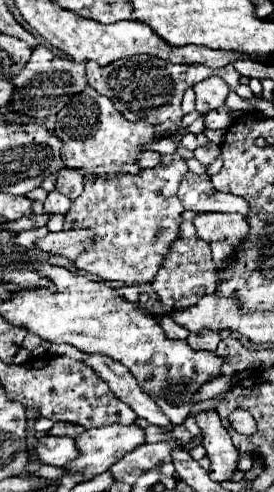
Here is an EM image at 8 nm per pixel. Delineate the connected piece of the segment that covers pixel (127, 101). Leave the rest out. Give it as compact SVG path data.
M148 54L148 60L144 60L144 56L130 56L130 58L122 58L122 60L116 60L108 66L98 66L96 62L88 62L86 64L86 78L88 78L88 84L102 96L110 98L114 104L116 104L116 110L122 112L128 120L148 120L148 122L154 122L154 124L162 124L164 120L170 120L170 128L168 128L168 134L162 134L164 136L170 136L180 120L182 120L182 110L180 110L180 102L182 102L182 96L184 92L194 86L198 80L204 80L208 76L220 76L224 78L224 82L228 84L230 90L236 90L240 85L240 74L234 70L234 66L224 66L224 68L210 68L210 66L202 66L202 64L172 64L172 62L166 62L162 58L156 58L156 56L150 56Z

